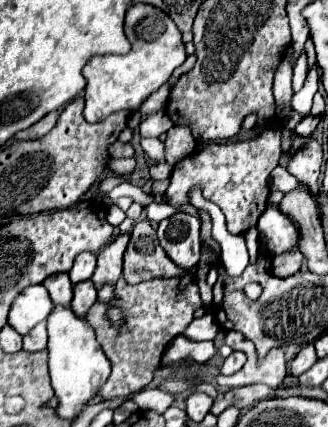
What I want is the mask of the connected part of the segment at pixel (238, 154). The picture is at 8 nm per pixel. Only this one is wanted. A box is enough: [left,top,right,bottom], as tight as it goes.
[167,126,283,234]

